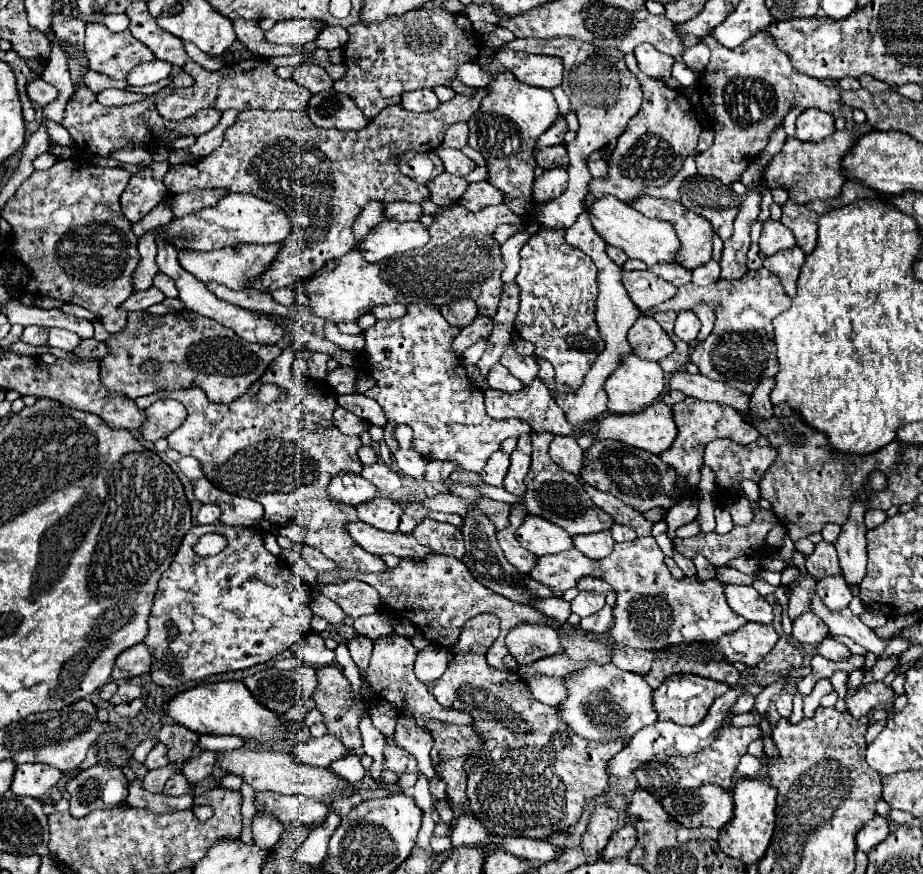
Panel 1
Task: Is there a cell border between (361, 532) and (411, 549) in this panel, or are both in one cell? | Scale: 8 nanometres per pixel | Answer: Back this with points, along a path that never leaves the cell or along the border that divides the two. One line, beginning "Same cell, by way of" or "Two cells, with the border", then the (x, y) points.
Same cell, by way of (386, 543)

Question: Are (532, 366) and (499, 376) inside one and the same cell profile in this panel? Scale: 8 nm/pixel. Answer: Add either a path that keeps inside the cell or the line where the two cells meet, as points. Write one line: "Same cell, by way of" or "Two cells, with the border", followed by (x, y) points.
Two cells, with the border (499, 363), (502, 363), (506, 368), (508, 368), (508, 370), (514, 376), (516, 376), (516, 378), (519, 378), (525, 385)

